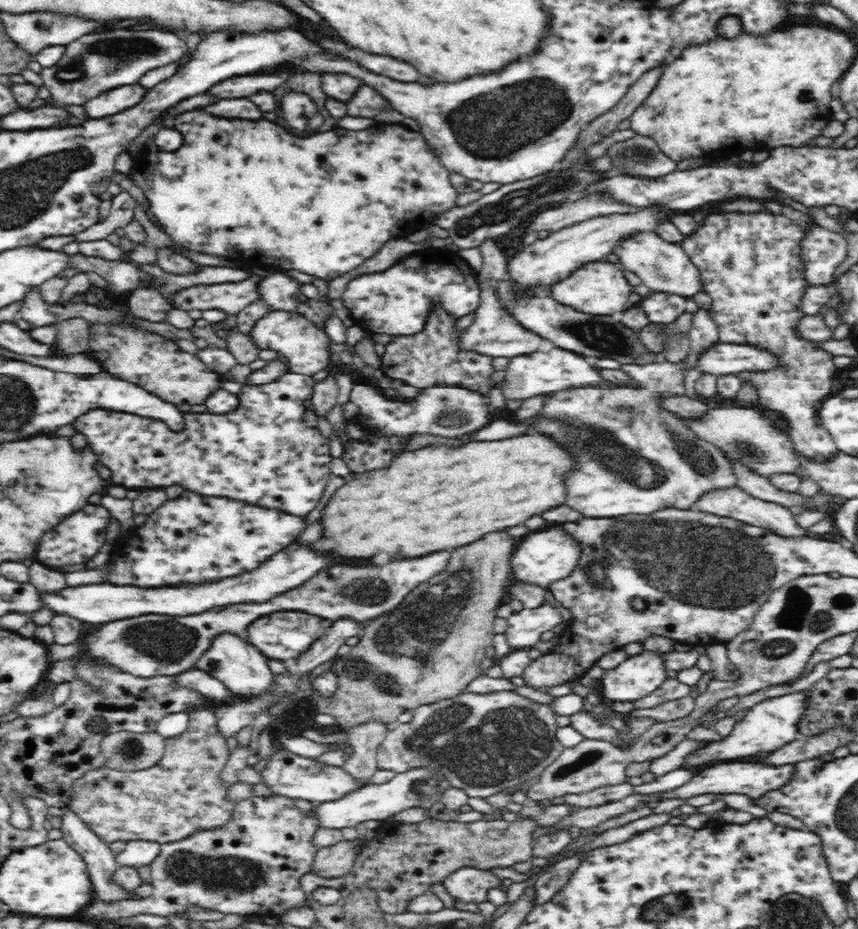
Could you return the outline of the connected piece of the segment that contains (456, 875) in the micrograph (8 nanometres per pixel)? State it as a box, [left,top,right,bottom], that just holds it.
[442,867,502,904]

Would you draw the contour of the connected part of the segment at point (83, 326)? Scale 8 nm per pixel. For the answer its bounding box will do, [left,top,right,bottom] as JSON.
[54,317,90,355]

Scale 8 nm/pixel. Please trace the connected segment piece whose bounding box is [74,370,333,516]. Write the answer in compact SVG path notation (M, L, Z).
M291 370L260 386L244 384L238 394L238 410L226 414L186 414L186 426L180 432L156 420L102 408L78 416L74 426L88 436L90 448L100 456L100 462L112 470L112 484L140 490L179 484L204 496L228 497L261 507L279 508L293 516L306 516L318 506L328 480L333 477L330 442L320 434L318 415L311 403L316 384L312 376Z

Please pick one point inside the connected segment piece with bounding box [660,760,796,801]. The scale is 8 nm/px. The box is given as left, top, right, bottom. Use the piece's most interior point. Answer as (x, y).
(756, 779)

